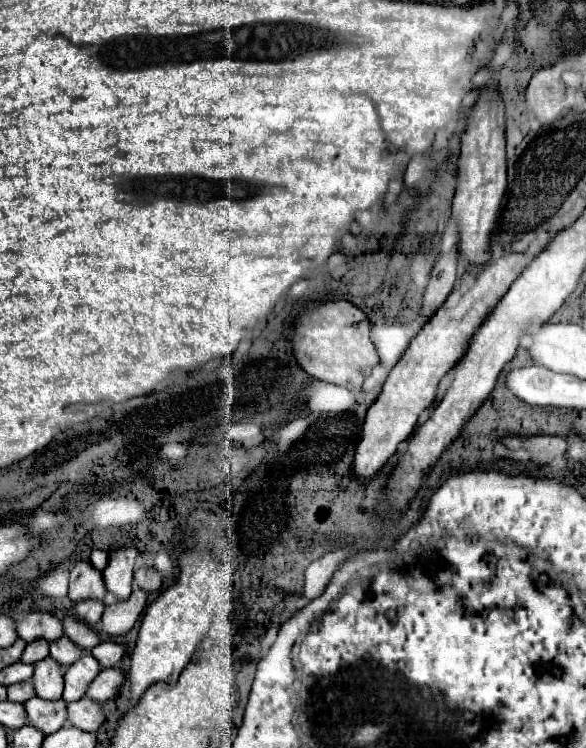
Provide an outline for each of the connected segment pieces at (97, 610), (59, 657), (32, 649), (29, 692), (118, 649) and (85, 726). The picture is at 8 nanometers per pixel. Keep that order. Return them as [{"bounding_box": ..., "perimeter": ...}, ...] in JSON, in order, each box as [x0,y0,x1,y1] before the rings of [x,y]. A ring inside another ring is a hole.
[{"bounding_box":[75,599,105,625],"perimeter":[[[85,599],[85,601],[79,601],[75,605],[75,615],[77,615],[77,619],[81,619],[81,621],[85,621],[89,625],[97,625],[101,621],[103,609],[105,609],[105,601]]]},{"bounding_box":[51,635,85,667],"perimeter":[[[63,635],[63,637],[59,637],[57,641],[51,643],[51,655],[53,655],[53,659],[59,661],[63,667],[69,667],[69,665],[71,665],[73,661],[77,661],[83,653],[85,653],[85,651],[83,651],[81,647],[73,645],[73,641],[71,641],[67,635]]]},{"bounding_box":[21,639,49,665],"perimeter":[[[37,639],[37,641],[33,641],[33,643],[27,643],[27,647],[25,647],[23,655],[21,655],[21,661],[33,665],[33,663],[45,659],[47,655],[49,655],[49,641]]]},{"bounding_box":[7,681,35,703],"perimeter":[[[23,681],[23,683],[17,683],[17,685],[9,685],[7,687],[7,699],[9,701],[17,701],[17,703],[25,703],[29,701],[33,695],[35,695],[35,689],[31,685],[31,681]]]},{"bounding_box":[91,641,125,667],"perimeter":[[[101,641],[91,651],[91,655],[101,663],[101,667],[115,667],[121,661],[123,653],[125,653],[125,647],[115,641]]]},{"bounding_box":[67,697,105,731],"perimeter":[[[89,697],[69,703],[67,713],[69,713],[69,723],[83,731],[97,731],[101,727],[101,723],[105,721],[103,707]]]}]

